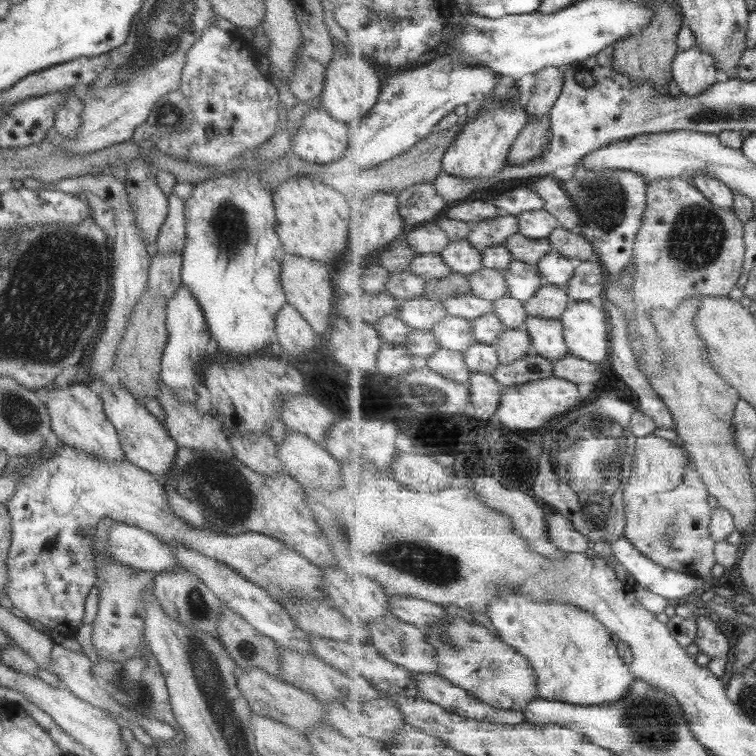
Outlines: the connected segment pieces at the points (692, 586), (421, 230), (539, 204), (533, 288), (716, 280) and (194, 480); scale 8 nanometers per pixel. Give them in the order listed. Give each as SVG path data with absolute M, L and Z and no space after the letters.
M626 537L620 538L618 543L612 546L616 560L620 560L621 564L626 566L629 572L637 579L637 585L645 586L648 590L652 590L660 596L665 596L669 599L684 599L697 590L710 590L711 583L700 577L684 573L683 571L670 570L657 562L654 562L649 556L646 556Z
M438 221L409 229L404 239L421 255L441 254L452 242L450 235L439 225Z
M518 187L510 192L502 193L496 198L495 204L505 213L519 217L524 212L544 209L547 202L534 188Z
M514 260L512 267L503 273L510 286L510 295L525 303L538 295L546 285L540 276L539 266L532 263Z
M682 177L661 180L649 185L649 205L645 214L644 224L636 240L636 326L645 344L645 354L638 358L640 368L646 373L661 373L665 352L656 331L656 324L652 323L652 310L676 310L685 298L702 296L730 296L740 282L740 274L745 271L747 260L746 227L742 218L736 214L734 208L720 208L715 206L693 181Z
M179 447L171 469L159 481L164 484L172 510L196 530L226 535L266 534L281 540L321 569L340 567L328 537L317 526L316 517L305 500L303 486L286 472L272 478L250 470L238 459L226 457L222 451Z

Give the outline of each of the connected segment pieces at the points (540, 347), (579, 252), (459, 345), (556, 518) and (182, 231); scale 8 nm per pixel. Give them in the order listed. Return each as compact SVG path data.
M530 316L526 321L526 328L532 335L535 352L555 362L571 354L564 324L560 319Z
M562 226L552 233L549 240L556 251L562 252L564 256L578 263L597 260L595 246L585 234L575 234Z
M451 315L436 325L433 332L444 349L466 352L478 341L472 321Z
M560 512L550 514L547 527L552 543L556 544L560 551L585 553L590 546L590 542L592 543L588 536L582 534L575 527L574 521Z
M170 193L168 199L168 214L159 230L156 242L158 255L168 251L183 251L186 245L186 201L177 194Z

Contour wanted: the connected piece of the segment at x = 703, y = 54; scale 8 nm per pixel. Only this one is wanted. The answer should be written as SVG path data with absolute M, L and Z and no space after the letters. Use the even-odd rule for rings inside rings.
M697 45L678 54L673 71L682 92L692 97L708 92L723 77L716 59Z

